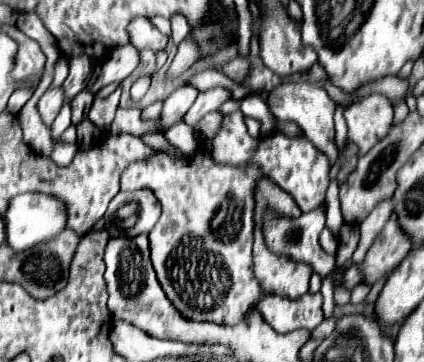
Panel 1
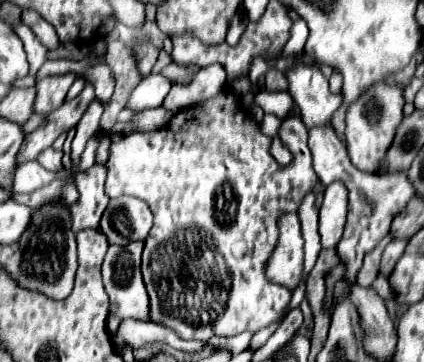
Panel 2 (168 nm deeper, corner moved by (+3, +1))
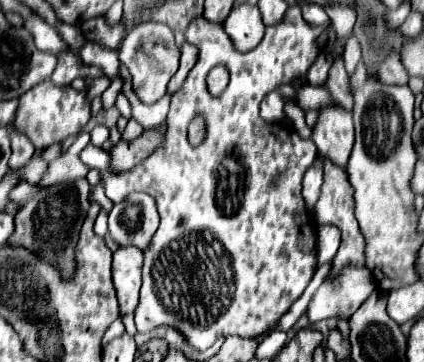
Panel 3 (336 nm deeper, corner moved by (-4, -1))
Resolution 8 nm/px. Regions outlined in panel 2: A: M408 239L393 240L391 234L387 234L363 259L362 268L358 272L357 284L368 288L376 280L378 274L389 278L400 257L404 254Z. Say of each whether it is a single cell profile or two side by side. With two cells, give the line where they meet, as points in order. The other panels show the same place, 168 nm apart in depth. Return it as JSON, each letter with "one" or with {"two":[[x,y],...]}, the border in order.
{"A":{"two":[[392,239],[381,252],[379,273]]}}

